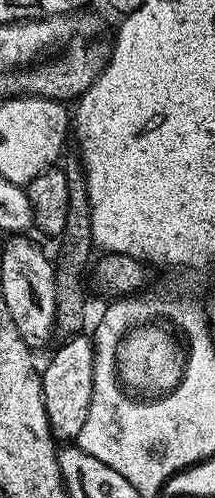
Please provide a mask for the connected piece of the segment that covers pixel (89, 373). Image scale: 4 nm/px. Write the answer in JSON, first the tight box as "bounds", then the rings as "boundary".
{"bounds":[41,332,95,440],"boundary":[[[80,332],[72,337],[68,337],[63,343],[64,346],[59,346],[55,350],[55,355],[51,358],[51,363],[46,367],[45,365],[41,370],[41,377],[43,379],[43,395],[45,396],[45,412],[49,416],[49,424],[51,425],[51,433],[56,439],[62,440],[75,440],[79,435],[84,433],[87,428],[87,417],[89,416],[89,404],[91,403],[91,397],[93,396],[93,374],[95,372],[95,343],[90,337],[86,338],[86,333]]]}

